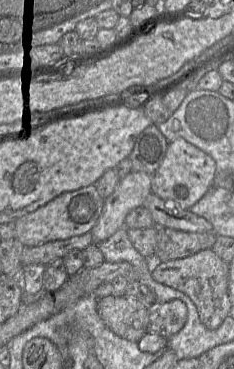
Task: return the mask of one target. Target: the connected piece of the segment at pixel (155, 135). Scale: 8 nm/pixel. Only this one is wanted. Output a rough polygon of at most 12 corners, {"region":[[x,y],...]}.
{"region":[[156,124],[136,138],[132,171],[154,175],[169,142]]}

